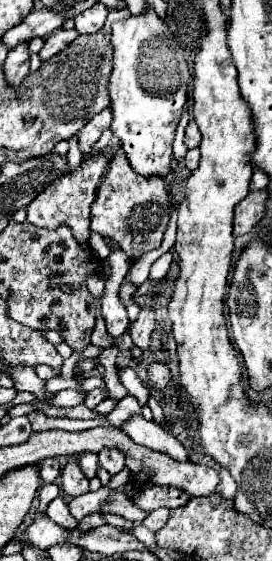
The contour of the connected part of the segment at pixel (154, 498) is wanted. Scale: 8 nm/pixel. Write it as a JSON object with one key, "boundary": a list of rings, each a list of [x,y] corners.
{"boundary":[[[150,485],[146,487],[138,499],[134,499],[134,505],[144,511],[154,511],[158,507],[178,509],[184,507],[190,501],[190,495],[178,487],[162,487],[162,485]]]}

